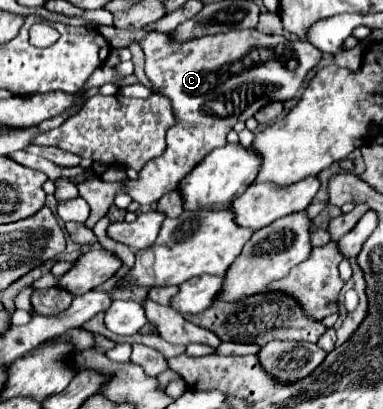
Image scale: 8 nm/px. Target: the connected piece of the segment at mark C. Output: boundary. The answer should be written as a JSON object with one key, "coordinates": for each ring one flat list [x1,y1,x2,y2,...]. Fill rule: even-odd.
{"coordinates":[[241,29,241,31,229,31,229,33,221,33,221,35,205,35,205,37,197,37,197,39,189,39,189,41,173,41,169,35,165,35,165,33,159,33,159,31,151,31,143,41,141,41,141,47,143,47,143,51,145,51,145,73,147,73,147,77,149,77,149,81,151,81,151,85,153,85,153,91,155,93,161,93,161,95,165,95,169,101,171,101,171,105,173,105,173,115,177,117,177,123,173,125,173,127,169,127,169,131,167,131,167,149,165,149,165,153,159,157,159,159,151,159,151,163,145,163,145,167,143,167,143,171,139,171,139,175,137,175,137,179,127,179,127,181,121,181,121,183,107,183,107,181,103,181,99,175,93,175,93,177,87,177,87,179,83,179,81,183,77,183,77,189,79,189,79,195,89,203,89,207,91,207,91,217,85,221,89,227,93,227,97,223,97,219,99,217,103,217,105,213,107,213,107,209,113,205,113,199,115,199,115,195,119,195,119,193,127,193,127,195,131,195,133,197,133,201,137,201,137,203,141,203,141,205,151,205,151,203,157,203,159,199,161,199,161,195,165,195,165,193,171,193,175,187,177,187,177,183,207,155,207,153,211,153,215,147,223,147,223,145,227,145,227,133,239,123,239,121,247,121,249,117,253,117,261,107,265,107,267,103,273,103,273,101,289,101,289,99,293,99,295,97,295,93,299,91,299,87,303,85,303,81,305,81,305,77,307,77,307,73,321,61,321,51,319,49,315,49,311,43,307,43,307,41,289,41,287,37,283,37,283,35,267,35,267,33,261,33,259,29],[259,49,269,49,269,51,275,51,275,55,271,55,267,61,257,61,259,57,255,55],[247,55,255,55,255,57,251,57,251,61,253,63,245,63,243,65,243,59,247,61],[233,65,239,65,239,71,237,73,227,73,225,75,225,71,231,71,231,67],[209,101,221,101,221,103,227,103,227,109,229,109,229,113,227,115,215,115,215,113,211,113,209,109,207,109,207,103]]}

